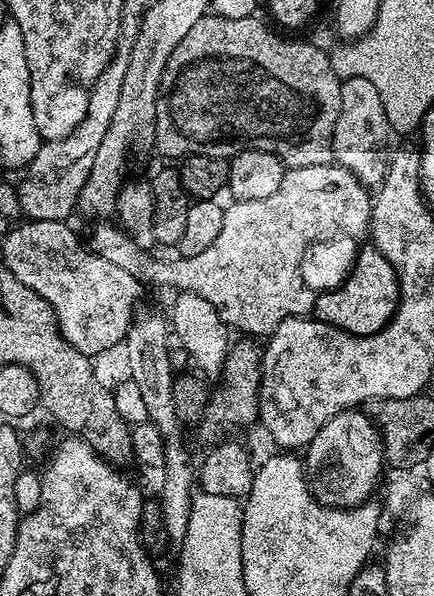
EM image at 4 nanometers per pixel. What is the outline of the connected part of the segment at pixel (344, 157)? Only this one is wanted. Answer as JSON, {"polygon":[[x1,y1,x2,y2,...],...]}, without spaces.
{"polygon":[[345,76,340,82,340,114,332,140,335,160,343,169,349,169,365,187,379,187,384,182,386,161,376,157,376,152,383,147,387,137,390,137,390,130,378,87,374,87,370,79]]}

